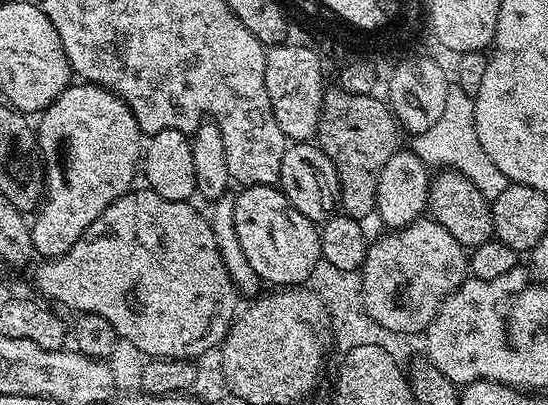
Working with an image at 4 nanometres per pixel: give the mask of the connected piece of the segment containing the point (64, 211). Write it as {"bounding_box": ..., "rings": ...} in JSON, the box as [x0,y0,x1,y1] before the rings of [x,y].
{"bounding_box":[30,82,141,258],"rings":[[[86,82],[72,83],[38,117],[37,122],[43,127],[43,145],[41,154],[44,163],[45,191],[43,199],[30,221],[32,246],[40,257],[50,258],[65,254],[81,234],[103,211],[117,198],[132,191],[137,176],[137,165],[141,160],[141,133],[133,110],[125,106],[117,94],[105,90],[96,84]]]}

